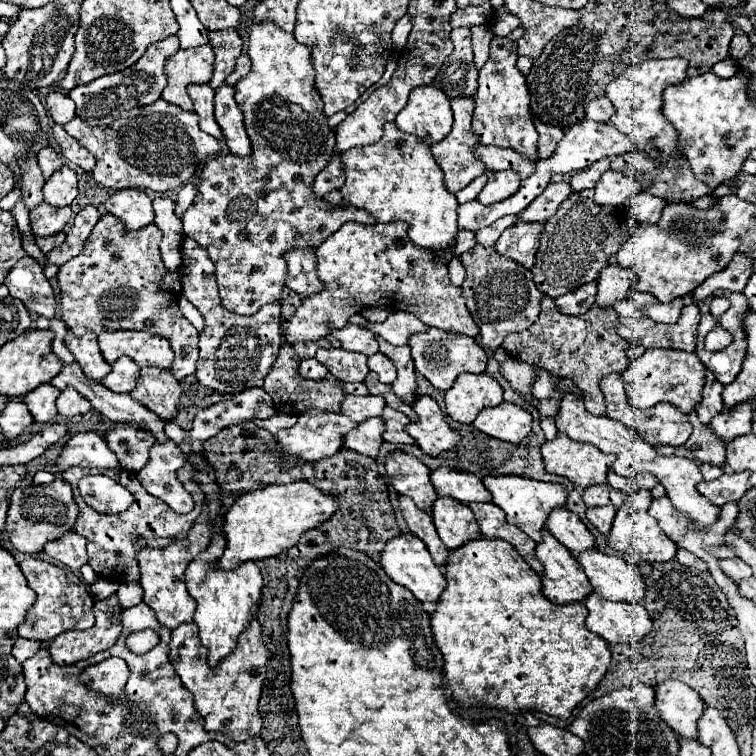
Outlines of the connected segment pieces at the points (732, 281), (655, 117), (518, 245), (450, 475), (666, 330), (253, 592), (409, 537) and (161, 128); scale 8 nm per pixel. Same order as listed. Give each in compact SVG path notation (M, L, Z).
M736 253L728 267L710 275L702 285L698 285L698 289L694 289L692 301L698 305L702 303L702 299L714 297L716 291L742 291L752 273L752 259L742 253Z
M646 59L624 69L616 79L606 85L606 97L612 101L616 113L612 125L628 135L636 149L648 153L658 161L666 161L672 153L678 153L676 129L662 115L662 89L686 79L688 59Z
M522 223L508 227L500 239L496 241L494 249L498 249L500 255L524 265L526 269L532 269L534 265L534 255L540 245L540 233L542 233L542 223Z
M438 467L430 473L430 479L432 479L432 485L436 487L438 495L448 495L448 497L454 497L462 503L492 501L482 479L472 473L452 471L448 467Z
M686 305L682 309L680 319L674 325L654 323L648 317L642 319L622 319L618 325L618 333L632 345L650 347L666 347L666 349L682 349L694 351L696 347L696 329L700 323L698 307Z
M218 533L218 537L214 535L210 547L200 557L196 557L186 569L186 587L198 605L194 613L194 623L200 629L202 645L208 649L208 665L212 669L216 669L216 665L236 649L238 637L244 629L250 627L250 621L256 615L256 605L262 595L262 573L256 563L246 561L246 565L238 567L238 571L220 571L208 565L222 555L222 549L224 537Z
M400 533L398 537L392 537L390 541L386 541L384 551L380 553L380 565L392 581L410 589L414 593L414 597L420 601L436 601L446 587L442 569L430 557L426 545L412 533Z
M158 99L152 105L122 113L122 117L108 127L90 127L82 119L74 117L64 125L64 129L98 159L92 175L100 185L114 191L146 187L156 193L166 193L186 185L204 161L220 153L218 139L204 133L198 127L198 121L200 117L196 113L182 111L180 107Z

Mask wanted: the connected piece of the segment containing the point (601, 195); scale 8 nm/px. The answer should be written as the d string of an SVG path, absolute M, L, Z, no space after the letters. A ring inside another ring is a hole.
M606 171L600 181L594 187L594 201L598 205L610 205L610 207L620 207L624 205L632 195L636 195L642 187L638 181L632 177L626 177L624 173L618 171Z

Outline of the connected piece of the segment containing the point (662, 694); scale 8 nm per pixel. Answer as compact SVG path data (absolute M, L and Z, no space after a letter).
M666 679L658 683L656 687L656 703L660 717L678 733L684 737L698 737L696 721L702 715L704 701L682 681Z

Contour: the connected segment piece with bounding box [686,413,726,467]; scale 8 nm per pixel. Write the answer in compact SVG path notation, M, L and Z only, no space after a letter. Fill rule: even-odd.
M690 413L688 415L694 431L690 435L690 439L686 441L686 447L692 451L692 455L698 459L698 461L710 461L714 465L724 465L726 461L726 441L722 441L718 435L712 433L710 425L702 425L696 417L696 413Z

